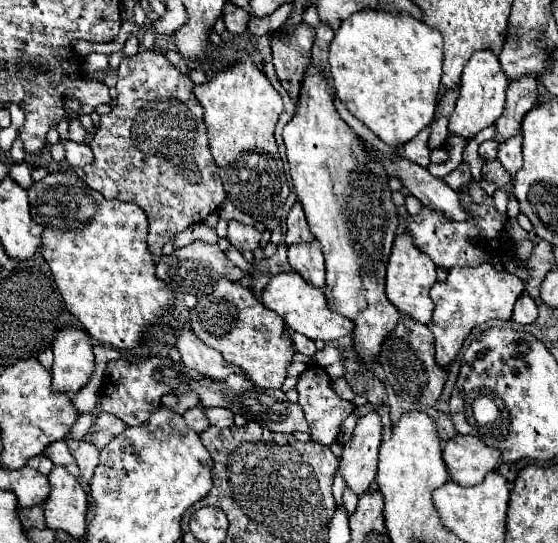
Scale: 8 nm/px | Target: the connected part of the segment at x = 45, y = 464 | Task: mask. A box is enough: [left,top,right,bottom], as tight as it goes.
[27,454,55,476]

